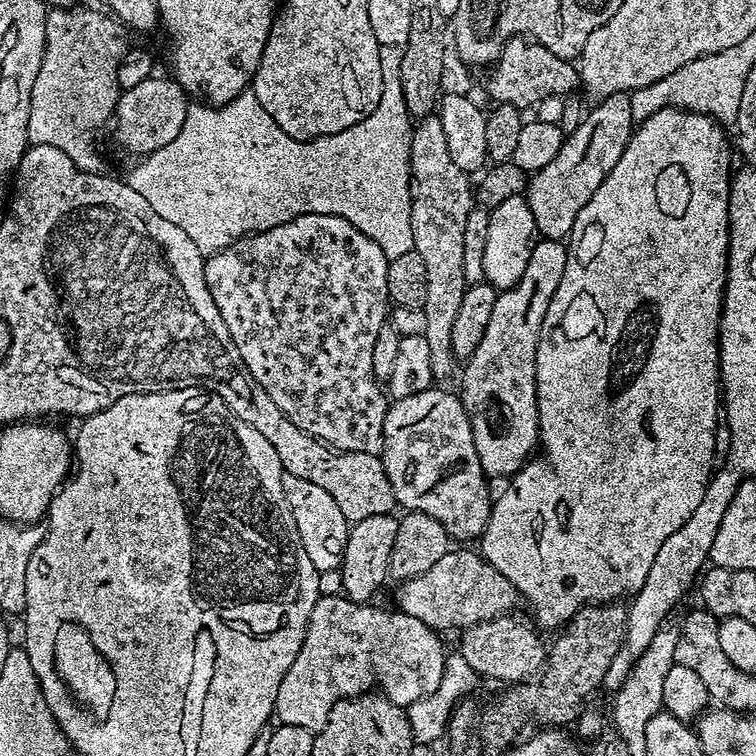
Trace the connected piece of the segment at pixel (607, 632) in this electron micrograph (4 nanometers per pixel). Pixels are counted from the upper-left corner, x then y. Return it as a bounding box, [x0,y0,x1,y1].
[478,602,628,753]

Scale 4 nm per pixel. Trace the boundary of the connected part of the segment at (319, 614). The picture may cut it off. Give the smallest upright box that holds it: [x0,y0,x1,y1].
[274,594,450,729]

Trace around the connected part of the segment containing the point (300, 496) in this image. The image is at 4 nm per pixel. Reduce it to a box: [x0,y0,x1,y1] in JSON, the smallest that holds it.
[282,472,350,573]

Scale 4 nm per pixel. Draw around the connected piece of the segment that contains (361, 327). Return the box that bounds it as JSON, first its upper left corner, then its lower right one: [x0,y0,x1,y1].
[204,214,390,453]

